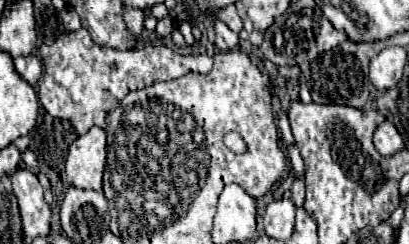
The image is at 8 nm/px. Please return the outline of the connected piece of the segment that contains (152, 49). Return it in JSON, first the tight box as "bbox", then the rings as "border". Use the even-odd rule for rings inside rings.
{"bbox":[39,28,213,134],"border":[[[85,28],[61,34],[51,46],[43,44],[39,52],[45,66],[45,74],[39,80],[39,100],[47,114],[67,118],[77,134],[85,134],[93,126],[105,128],[107,112],[133,90],[145,88],[155,80],[173,80],[187,72],[207,74],[213,68],[213,60],[207,54],[181,56],[167,46],[145,46],[125,52],[101,48]]]}

